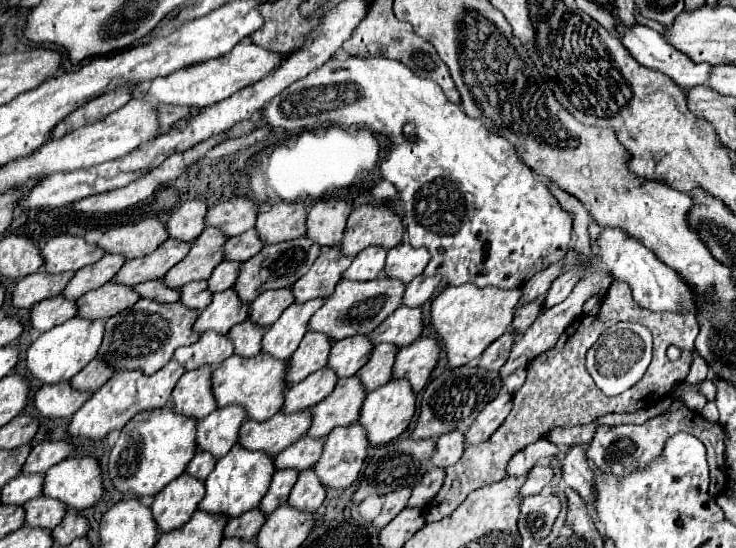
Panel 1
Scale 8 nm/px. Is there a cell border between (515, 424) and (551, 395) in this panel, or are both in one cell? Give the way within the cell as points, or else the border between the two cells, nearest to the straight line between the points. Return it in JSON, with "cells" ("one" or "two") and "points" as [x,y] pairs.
{"cells":"one","points":[[534,415]]}

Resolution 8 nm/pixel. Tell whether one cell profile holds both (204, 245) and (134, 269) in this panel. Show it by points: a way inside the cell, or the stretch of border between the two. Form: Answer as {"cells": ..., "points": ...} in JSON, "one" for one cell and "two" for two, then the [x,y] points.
{"cells":"two","points":[[163,279],[173,266],[176,266],[185,256],[189,255],[191,243]]}

